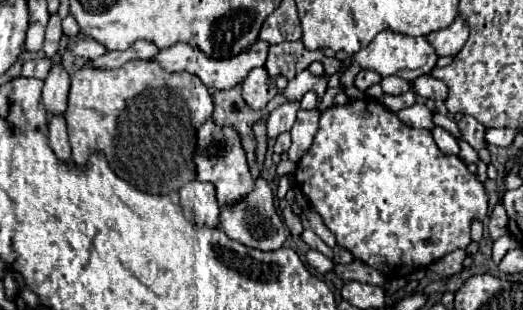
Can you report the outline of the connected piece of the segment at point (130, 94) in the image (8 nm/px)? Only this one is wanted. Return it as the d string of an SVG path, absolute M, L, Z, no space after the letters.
M131 60L115 70L79 68L71 76L65 120L75 166L85 168L89 156L101 152L125 182L147 194L169 194L195 180L195 134L211 114L211 94L197 76L169 74L153 60Z

